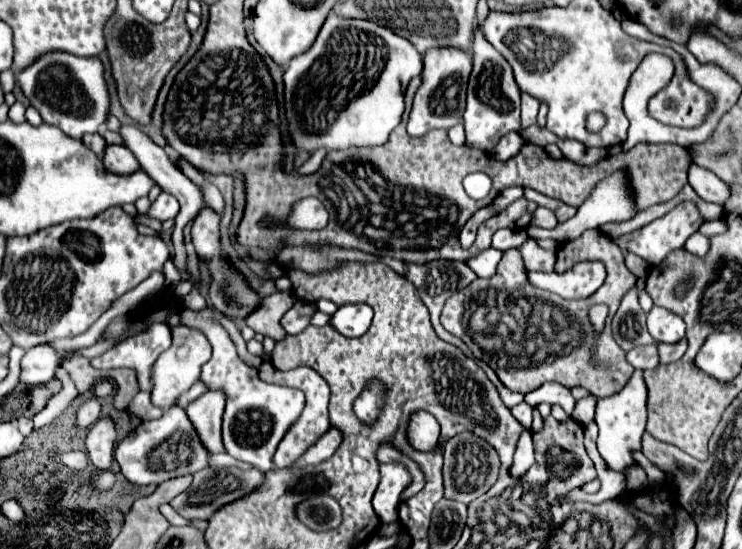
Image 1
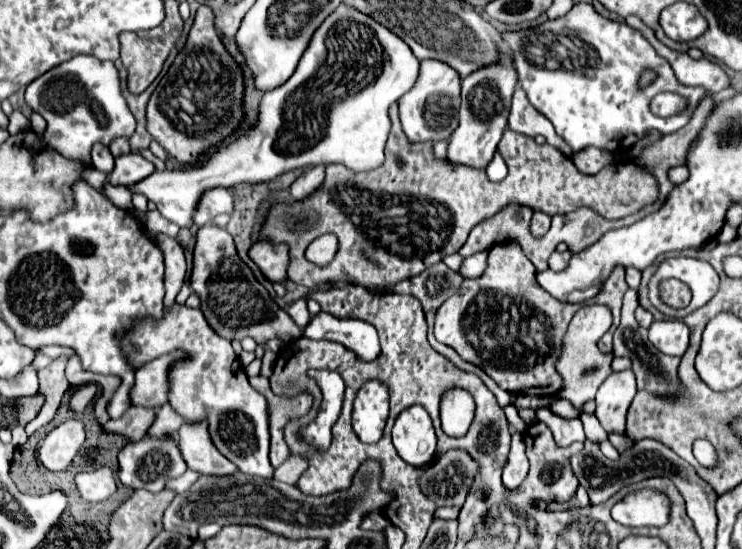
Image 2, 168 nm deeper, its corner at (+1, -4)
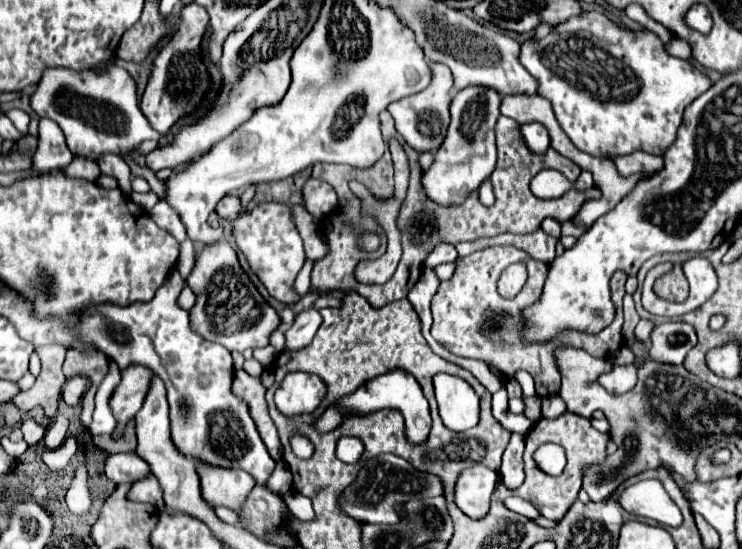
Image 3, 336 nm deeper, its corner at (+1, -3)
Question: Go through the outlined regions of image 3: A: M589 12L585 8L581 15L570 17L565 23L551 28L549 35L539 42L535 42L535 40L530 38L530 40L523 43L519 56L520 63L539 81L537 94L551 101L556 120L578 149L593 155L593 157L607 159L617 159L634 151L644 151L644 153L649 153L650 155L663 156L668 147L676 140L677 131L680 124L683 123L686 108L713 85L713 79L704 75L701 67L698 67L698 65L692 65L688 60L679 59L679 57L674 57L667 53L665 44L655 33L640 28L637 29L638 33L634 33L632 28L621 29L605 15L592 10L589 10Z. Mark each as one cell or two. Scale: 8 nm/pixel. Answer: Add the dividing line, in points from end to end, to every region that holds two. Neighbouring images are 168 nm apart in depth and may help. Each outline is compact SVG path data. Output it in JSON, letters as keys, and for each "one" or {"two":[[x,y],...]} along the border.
{"A":"one"}

